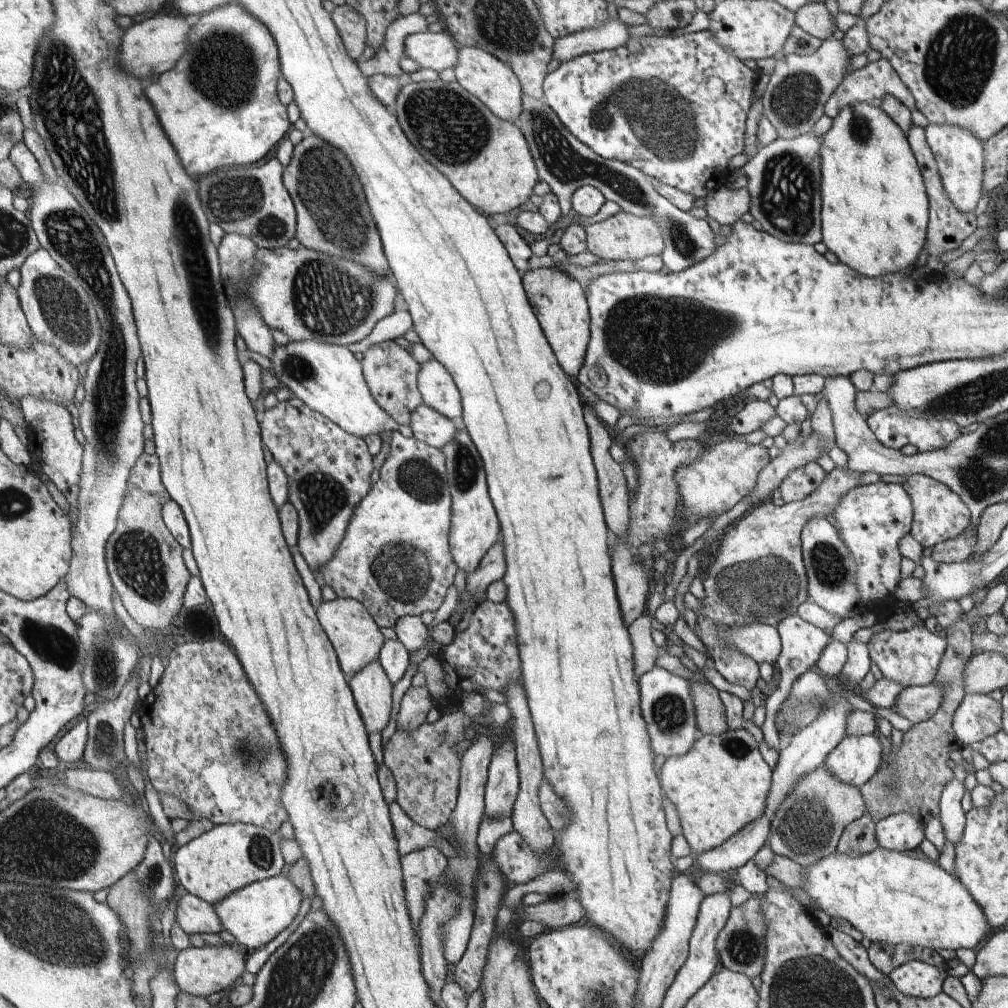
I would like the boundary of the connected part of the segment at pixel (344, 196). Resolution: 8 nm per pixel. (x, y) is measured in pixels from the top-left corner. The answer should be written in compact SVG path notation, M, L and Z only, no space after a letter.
M316 134L304 137L293 149L288 167L283 168L283 184L299 212L296 239L302 247L324 250L336 258L364 262L364 266L372 266L374 276L391 275L383 239L379 227L374 224L374 216L370 216L370 202L364 195L360 176L356 175L355 167L342 150Z

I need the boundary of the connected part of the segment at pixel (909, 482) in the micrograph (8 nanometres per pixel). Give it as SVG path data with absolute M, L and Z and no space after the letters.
M906 475L903 488L912 500L913 522L911 536L921 546L934 546L940 542L956 538L972 525L968 506L960 500L960 496L956 492L950 490L942 482L924 475Z

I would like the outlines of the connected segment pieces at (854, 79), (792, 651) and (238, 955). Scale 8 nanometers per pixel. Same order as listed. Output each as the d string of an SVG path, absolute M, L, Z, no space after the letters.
M882 57L877 62L867 63L860 70L854 70L851 74L846 75L842 84L836 88L834 94L826 102L825 116L834 119L840 114L842 108L846 108L846 106L850 106L854 102L866 102L866 104L870 104L874 108L882 108L882 100L887 96L894 96L910 111L916 108L916 100L914 100L912 92L904 85L896 70L892 68L892 64Z
M796 613L778 622L776 630L781 639L781 654L777 660L778 666L780 666L781 679L779 680L778 687L774 688L774 692L770 694L769 697L766 697L765 724L762 730L766 743L765 746L775 748L779 752L784 745L775 726L775 718L780 711L780 706L782 706L784 700L788 698L792 684L794 684L801 675L804 676L808 670L816 667L822 652L832 641L832 636L828 636L828 634L824 632L824 629L820 629L818 626L814 626L814 624L802 620Z
M236 941L226 946L196 947L189 944L181 947L174 964L174 976L180 992L198 998L208 997L214 993L225 993L226 988L234 982L239 982L240 976L244 974L246 960L240 946Z

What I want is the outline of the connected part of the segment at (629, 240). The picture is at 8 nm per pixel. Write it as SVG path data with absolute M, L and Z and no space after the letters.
M618 210L614 216L602 222L586 226L587 251L596 255L604 262L628 259L636 261L649 255L661 256L664 252L664 234L658 222L650 216L634 216L628 212Z

